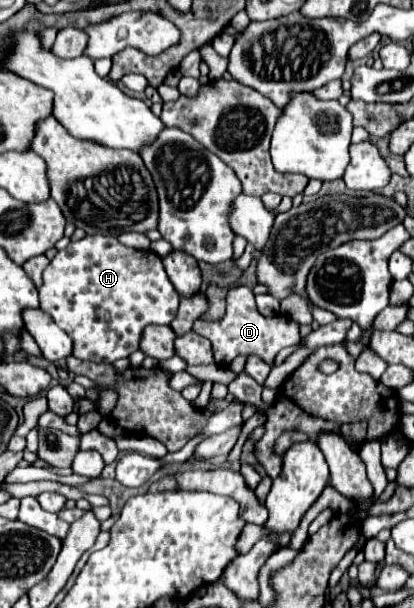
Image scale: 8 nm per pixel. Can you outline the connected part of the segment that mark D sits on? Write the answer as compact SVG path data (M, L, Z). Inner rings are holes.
M247 286L229 288L227 290L227 312L225 312L225 316L221 320L203 320L203 318L199 318L199 322L195 322L195 326L193 326L193 332L205 336L211 342L215 362L223 368L227 368L237 356L249 356L249 354L257 354L267 364L271 364L275 354L281 348L297 346L297 342L301 340L299 322L287 318L285 314L263 316L257 310L253 290L247 288Z

